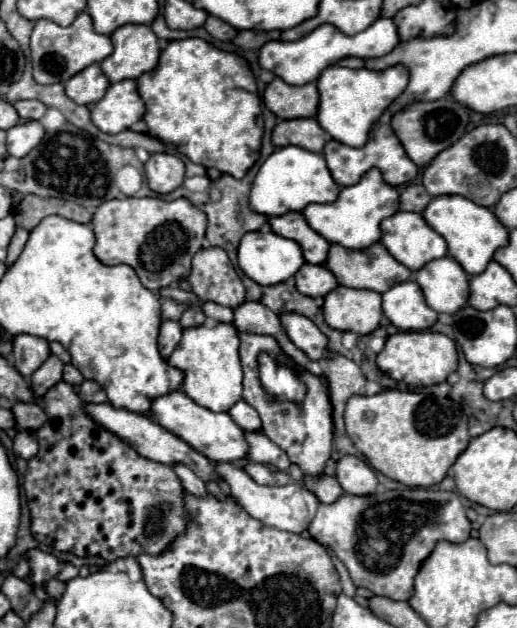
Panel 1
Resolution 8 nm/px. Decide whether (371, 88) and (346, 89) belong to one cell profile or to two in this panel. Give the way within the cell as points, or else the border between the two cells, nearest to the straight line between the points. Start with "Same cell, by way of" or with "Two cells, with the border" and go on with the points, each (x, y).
Same cell, by way of (360, 94)

